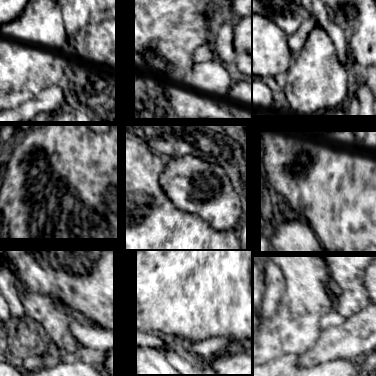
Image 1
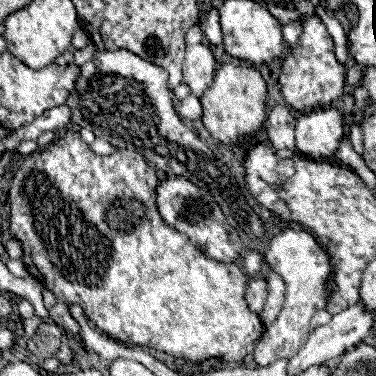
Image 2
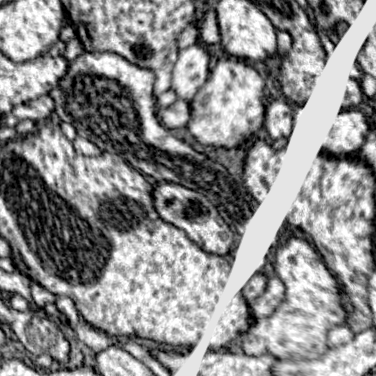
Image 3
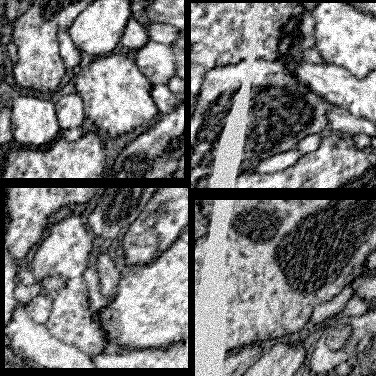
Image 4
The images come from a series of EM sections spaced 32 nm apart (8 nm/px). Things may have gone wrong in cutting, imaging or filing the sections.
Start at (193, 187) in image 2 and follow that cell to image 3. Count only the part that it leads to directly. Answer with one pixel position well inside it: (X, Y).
(185, 208)

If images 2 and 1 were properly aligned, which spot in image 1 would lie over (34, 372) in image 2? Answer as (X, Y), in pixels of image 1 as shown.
(13, 372)

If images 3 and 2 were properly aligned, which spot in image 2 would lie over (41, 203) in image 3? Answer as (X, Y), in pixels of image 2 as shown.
(56, 207)

